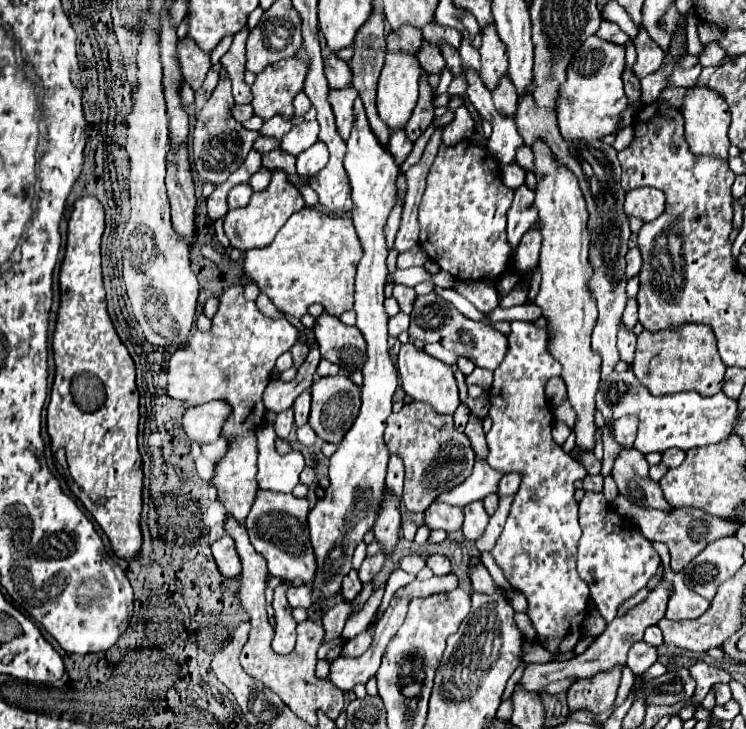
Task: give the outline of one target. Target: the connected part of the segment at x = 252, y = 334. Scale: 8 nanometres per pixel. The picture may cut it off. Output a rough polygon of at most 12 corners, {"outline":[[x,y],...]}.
{"outline":[[242,288],[168,362],[168,396],[232,404],[212,484],[246,520],[262,392],[296,328]]}

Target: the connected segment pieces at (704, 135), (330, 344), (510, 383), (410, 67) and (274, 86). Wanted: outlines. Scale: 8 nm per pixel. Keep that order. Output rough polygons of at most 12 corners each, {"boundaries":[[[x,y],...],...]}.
{"boundaries":[[[706,86],[682,104],[686,142],[728,160],[728,106]],[[330,314],[314,326],[322,358],[362,370],[366,342]],[[510,322],[488,392],[490,466],[522,482],[492,550],[538,642],[570,652],[588,584],[552,440],[548,328]],[[386,54],[378,116],[404,128],[418,102],[420,64]],[[302,60],[266,66],[252,84],[252,108],[268,120],[292,120],[304,89]]]}

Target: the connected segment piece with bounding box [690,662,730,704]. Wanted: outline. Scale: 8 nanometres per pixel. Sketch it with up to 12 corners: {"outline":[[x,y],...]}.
{"outline":[[696,662],[690,674],[696,680],[695,704],[704,700],[712,684],[730,682],[728,672]]}

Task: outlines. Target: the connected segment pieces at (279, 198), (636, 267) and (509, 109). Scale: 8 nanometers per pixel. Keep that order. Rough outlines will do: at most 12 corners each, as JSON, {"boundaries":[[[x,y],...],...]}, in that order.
{"boundaries":[[[284,170],[248,206],[228,210],[224,232],[238,250],[268,246],[302,210]],[[640,248],[628,250],[626,274],[636,276],[642,266]],[[508,76],[492,90],[502,114],[516,114],[516,88]]]}

